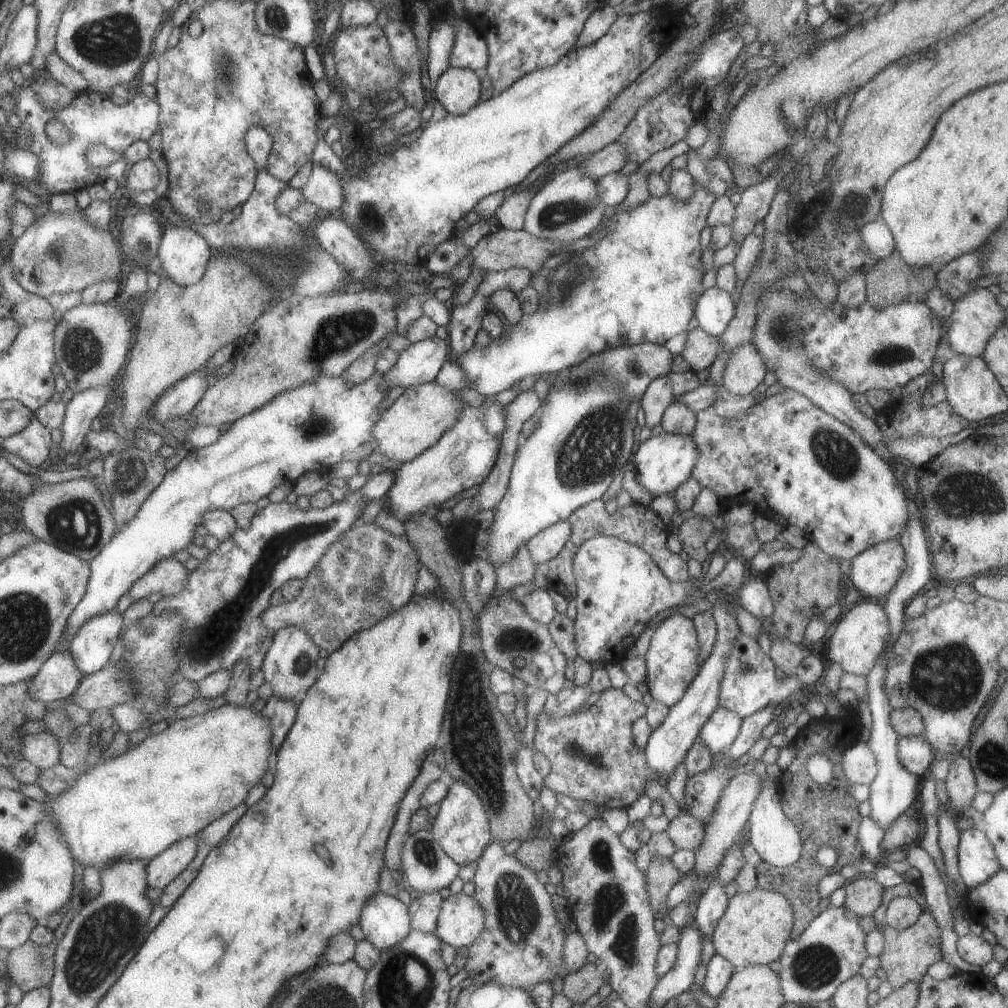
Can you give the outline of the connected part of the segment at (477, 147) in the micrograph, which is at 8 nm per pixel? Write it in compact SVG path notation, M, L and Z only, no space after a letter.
M656 3L656 11L660 14L659 16L651 14L651 12L648 11L641 11L630 15L618 14L615 22L609 26L609 30L607 30L597 42L593 42L591 46L581 46L581 48L571 47L568 54L565 54L563 58L559 58L553 66L525 74L525 76L513 82L506 90L493 94L489 100L483 102L478 101L466 114L448 114L443 109L443 106L436 101L433 107L433 114L431 118L429 118L427 126L421 130L419 137L411 141L407 146L394 147L394 150L389 152L389 154L377 154L372 157L372 159L368 159L367 163L362 166L362 169L355 176L350 176L346 172L345 162L333 154L330 146L328 146L323 139L318 140L316 146L313 148L310 162L317 164L317 166L323 166L323 168L327 168L327 170L331 170L331 172L341 180L343 202L341 202L339 212L343 221L355 231L358 237L361 236L360 239L363 241L363 244L367 246L369 252L375 251L375 253L382 256L384 260L389 260L393 262L393 264L394 261L398 260L404 262L405 265L420 266L441 242L444 242L449 236L454 234L455 223L460 218L463 219L463 217L473 209L473 206L476 206L481 198L519 185L536 166L545 162L551 154L554 154L557 148L563 146L565 142L569 142L571 138L575 138L575 136L581 134L581 132L583 132L587 126L591 126L593 122L597 122L597 118L601 116L601 113L611 108L611 103L617 98L617 94L619 94L623 88L627 88L635 78L639 77L639 74L641 74L645 68L648 68L655 62L655 58L659 56L659 50L661 50L665 44L677 38L680 31L678 28L683 25L681 18L683 10L674 11Z

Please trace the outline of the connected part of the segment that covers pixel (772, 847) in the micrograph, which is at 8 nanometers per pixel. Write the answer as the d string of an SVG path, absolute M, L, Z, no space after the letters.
M761 780L761 792L753 800L753 806L749 812L747 846L749 849L754 849L761 861L771 867L787 867L796 862L802 854L801 833L781 811L779 800L782 797L778 792L779 785L775 782Z

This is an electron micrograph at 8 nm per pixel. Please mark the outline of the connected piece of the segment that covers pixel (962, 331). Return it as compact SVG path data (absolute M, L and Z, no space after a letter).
M974 288L969 294L955 301L950 314L951 325L946 331L947 342L953 353L970 357L981 357L987 341L993 333L1004 324L1005 309L1001 307L994 295L986 288Z

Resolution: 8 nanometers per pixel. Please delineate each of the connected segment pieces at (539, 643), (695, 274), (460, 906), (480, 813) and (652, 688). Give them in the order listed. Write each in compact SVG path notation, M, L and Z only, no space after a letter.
M513 588L504 590L498 596L489 595L489 598L485 600L486 603L481 607L476 616L476 620L478 621L478 635L481 639L484 657L494 667L499 667L501 670L508 672L512 677L514 676L523 680L527 685L528 691L539 688L555 695L564 688L564 684L569 676L565 656L560 654L557 646L553 644L546 625L533 620L525 612L521 601L517 601L511 595L512 590Z
M693 182L693 194L687 198L687 202L679 202L675 196L671 196L669 192L665 196L653 197L645 199L645 202L640 206L630 210L629 212L620 211L615 216L610 217L609 228L606 230L605 236L603 236L595 246L587 249L581 249L575 251L572 254L571 259L555 268L548 278L545 278L546 294L541 298L539 304L539 310L531 312L531 314L522 314L521 320L517 324L508 324L503 328L501 336L495 338L495 340L489 340L485 347L471 346L471 350L463 352L459 358L455 358L455 363L465 374L465 380L469 384L469 388L476 391L478 394L485 398L493 398L497 393L509 389L513 384L519 383L523 378L528 376L540 376L545 380L549 376L559 374L563 370L576 367L580 363L583 363L591 355L600 353L601 351L622 347L638 345L641 343L655 343L663 345L669 338L675 334L683 332L691 320L694 312L694 302L696 298L702 293L703 286L701 286L701 262L699 257L701 256L701 246L699 245L699 232L703 230L706 225L705 217L709 214L709 209L715 200L715 195L707 192L706 188L703 188L698 182Z
M462 892L450 894L441 901L436 920L435 936L453 948L473 944L484 925L484 914L479 903Z
M447 779L447 783L446 795L440 800L439 811L430 831L445 854L459 866L463 866L480 857L482 850L492 840L492 836L485 809L477 793L464 782Z
M674 613L656 624L651 632L649 648L645 652L645 683L649 696L667 709L681 700L685 688L700 668L697 662L697 638L692 620Z

